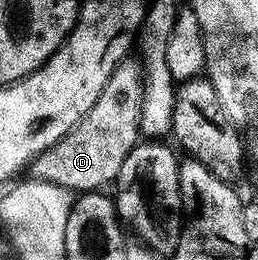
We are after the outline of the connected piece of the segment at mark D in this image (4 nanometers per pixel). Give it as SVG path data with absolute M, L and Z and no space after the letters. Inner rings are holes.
M132 55L122 58L114 67L94 107L90 107L83 119L61 141L54 143L54 147L34 158L30 166L31 180L54 183L76 195L111 186L118 171L122 171L126 155L130 155L130 151L141 140L143 94L143 64Z

